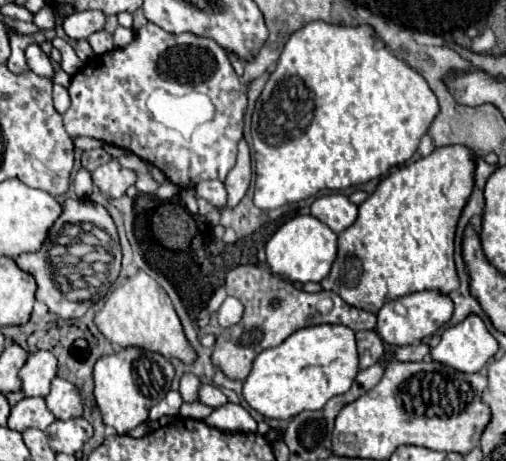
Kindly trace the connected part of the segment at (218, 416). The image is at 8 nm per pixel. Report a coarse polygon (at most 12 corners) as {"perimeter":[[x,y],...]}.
{"perimeter":[[240,404],[216,408],[204,422],[218,430],[258,430]]}

